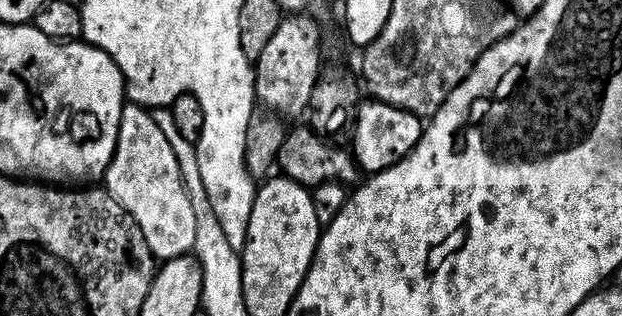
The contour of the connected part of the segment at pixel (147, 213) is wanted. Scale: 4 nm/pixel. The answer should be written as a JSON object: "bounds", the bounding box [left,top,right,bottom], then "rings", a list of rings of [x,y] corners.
{"bounds":[105,106,197,260],"rings":[[[124,106],[117,149],[105,176],[105,189],[137,221],[156,260],[179,259],[182,255],[191,255],[194,252],[197,241],[197,217],[193,217],[193,205],[189,201],[187,187],[183,184],[181,165],[177,165],[177,153],[173,153],[169,137],[165,137],[161,129],[157,129],[155,116],[148,108]]]}

